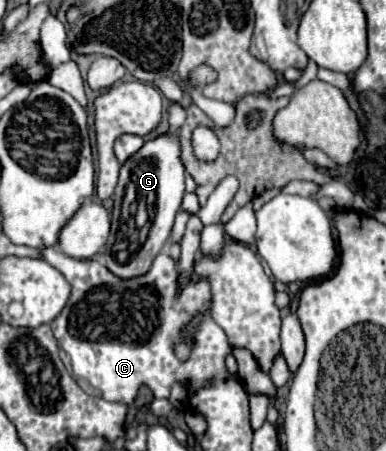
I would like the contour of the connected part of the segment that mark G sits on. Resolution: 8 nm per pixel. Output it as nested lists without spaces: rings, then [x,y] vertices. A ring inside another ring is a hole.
[[[165,132],[145,140],[145,144],[121,166],[119,182],[113,192],[111,234],[105,246],[103,264],[121,278],[145,274],[171,234],[173,220],[181,208],[183,194],[185,166],[181,162],[179,136],[175,132]],[[143,208],[147,208],[145,222],[139,220],[141,212],[145,212]]]

